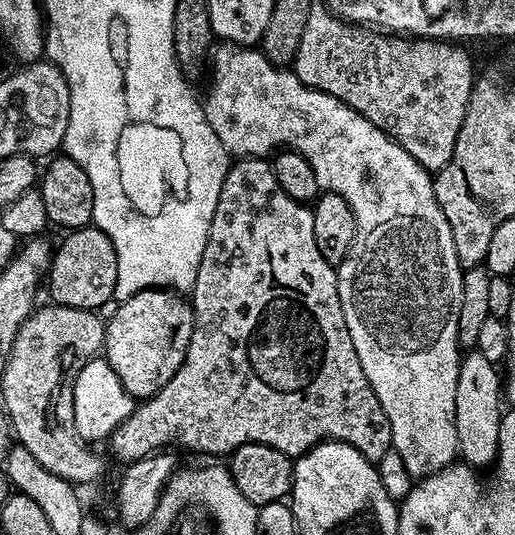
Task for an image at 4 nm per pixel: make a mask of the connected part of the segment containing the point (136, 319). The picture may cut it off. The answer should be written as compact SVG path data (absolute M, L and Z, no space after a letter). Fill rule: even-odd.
M142 289L140 293L120 300L118 304L115 314L111 318L108 316L105 321L103 334L105 358L109 366L117 373L117 378L125 391L134 399L146 399L157 391L161 391L161 387L165 387L165 383L169 383L169 379L177 375L185 359L189 339L193 335L195 311L186 296L170 289Z

